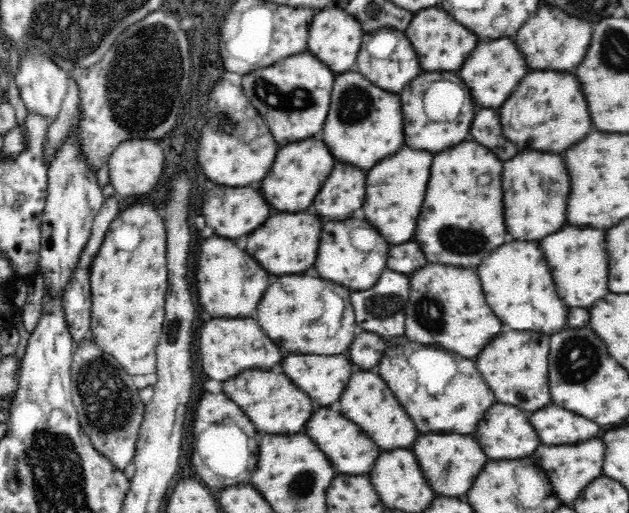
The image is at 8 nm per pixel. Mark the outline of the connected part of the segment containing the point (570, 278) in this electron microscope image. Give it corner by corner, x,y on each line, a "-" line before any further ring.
567,224
559,232
541,240
549,266
555,270
553,276
557,280
561,298
569,306
589,308
609,294
609,254
605,248
605,238
607,232
603,228

